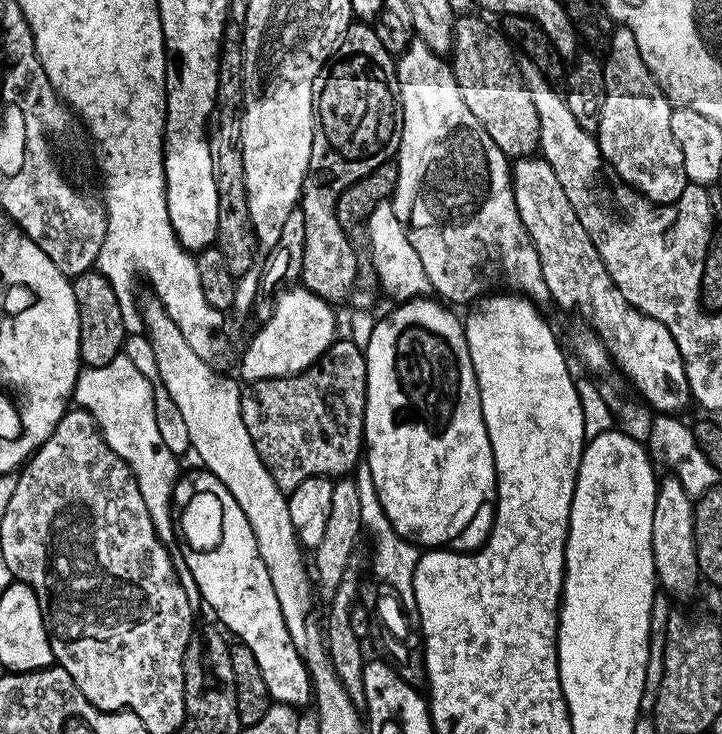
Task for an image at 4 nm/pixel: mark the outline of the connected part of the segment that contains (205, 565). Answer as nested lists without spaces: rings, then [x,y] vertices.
[[[207,470],[188,472],[179,477],[172,491],[172,511],[176,522],[178,537],[178,556],[184,559],[200,596],[212,607],[212,612],[221,620],[229,633],[236,635],[239,643],[250,646],[250,654],[258,661],[258,670],[262,670],[262,678],[266,678],[266,690],[269,697],[277,704],[289,704],[297,710],[313,699],[312,682],[308,678],[308,667],[302,662],[298,650],[294,650],[290,630],[286,630],[286,622],[282,618],[282,606],[278,606],[278,597],[274,594],[274,586],[270,582],[270,574],[266,570],[266,562],[262,562],[262,554],[258,554],[258,542],[254,542],[254,530],[250,530],[250,522],[246,522],[246,514],[242,514],[242,506],[234,502],[234,494],[214,478]]]

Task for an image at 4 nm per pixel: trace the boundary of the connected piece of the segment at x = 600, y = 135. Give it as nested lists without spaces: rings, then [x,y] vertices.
[[[623,26],[617,27],[612,34],[612,41],[606,53],[606,59],[603,61],[604,65],[604,81],[606,82],[606,98],[602,106],[602,114],[600,115],[600,125],[595,130],[596,140],[600,144],[600,154],[604,157],[604,161],[610,165],[614,171],[619,174],[621,180],[633,188],[635,192],[640,192],[643,196],[654,204],[673,204],[679,198],[684,190],[686,190],[690,183],[688,175],[686,174],[686,166],[682,162],[682,150],[678,146],[678,142],[674,142],[674,130],[670,128],[670,118],[674,111],[673,105],[670,103],[667,96],[664,95],[664,89],[656,83],[654,77],[650,74],[650,70],[646,66],[646,62],[642,62],[640,51],[638,50],[638,42],[634,42],[634,34],[628,28]]]

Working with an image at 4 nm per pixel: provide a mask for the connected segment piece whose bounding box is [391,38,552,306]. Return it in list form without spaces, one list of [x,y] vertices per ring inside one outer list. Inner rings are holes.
[[[416,38],[409,44],[407,52],[396,60],[396,77],[402,102],[402,138],[400,139],[400,149],[394,157],[394,163],[398,166],[398,182],[395,193],[391,197],[392,209],[398,214],[398,218],[404,221],[404,229],[408,232],[410,246],[414,246],[414,251],[417,252],[418,259],[426,270],[426,278],[430,278],[432,292],[445,301],[453,300],[453,302],[448,301],[453,305],[464,303],[467,305],[469,302],[479,300],[485,294],[492,294],[497,290],[511,290],[521,296],[527,296],[537,306],[544,306],[544,303],[547,305],[551,301],[552,295],[542,278],[542,262],[538,258],[538,250],[534,246],[526,226],[522,226],[522,218],[518,214],[518,206],[512,189],[512,170],[509,157],[505,156],[504,151],[494,142],[494,138],[490,138],[490,134],[486,134],[486,130],[482,130],[482,122],[478,122],[478,118],[474,118],[474,114],[470,114],[466,102],[462,102],[462,90],[454,78],[451,63],[443,56],[434,55],[420,39]]]

